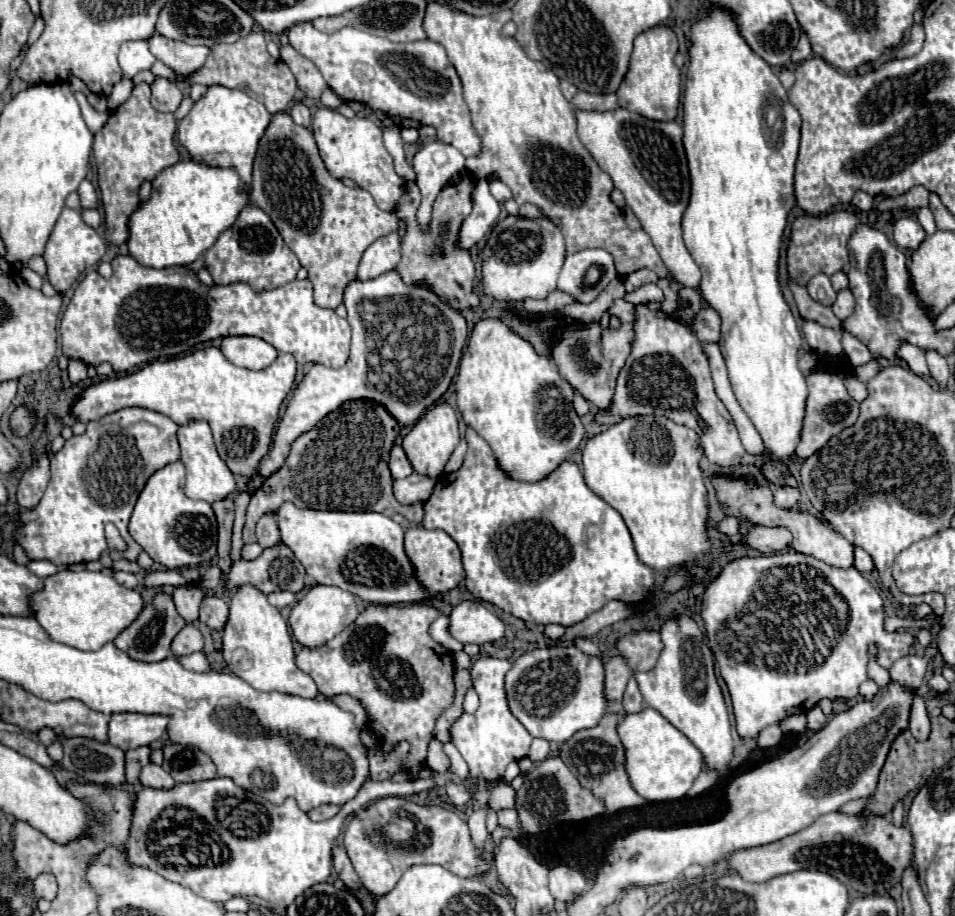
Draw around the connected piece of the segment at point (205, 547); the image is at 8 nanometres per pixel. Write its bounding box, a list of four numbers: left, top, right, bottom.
[130,462,216,568]

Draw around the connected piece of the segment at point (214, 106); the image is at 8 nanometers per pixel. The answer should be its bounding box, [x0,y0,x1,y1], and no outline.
[178,86,272,192]

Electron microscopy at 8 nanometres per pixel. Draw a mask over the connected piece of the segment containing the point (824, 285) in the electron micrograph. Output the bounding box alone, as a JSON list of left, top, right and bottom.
[806,274,836,306]

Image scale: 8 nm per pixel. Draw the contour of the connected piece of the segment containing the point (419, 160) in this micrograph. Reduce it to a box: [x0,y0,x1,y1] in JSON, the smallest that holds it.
[412,142,464,232]

